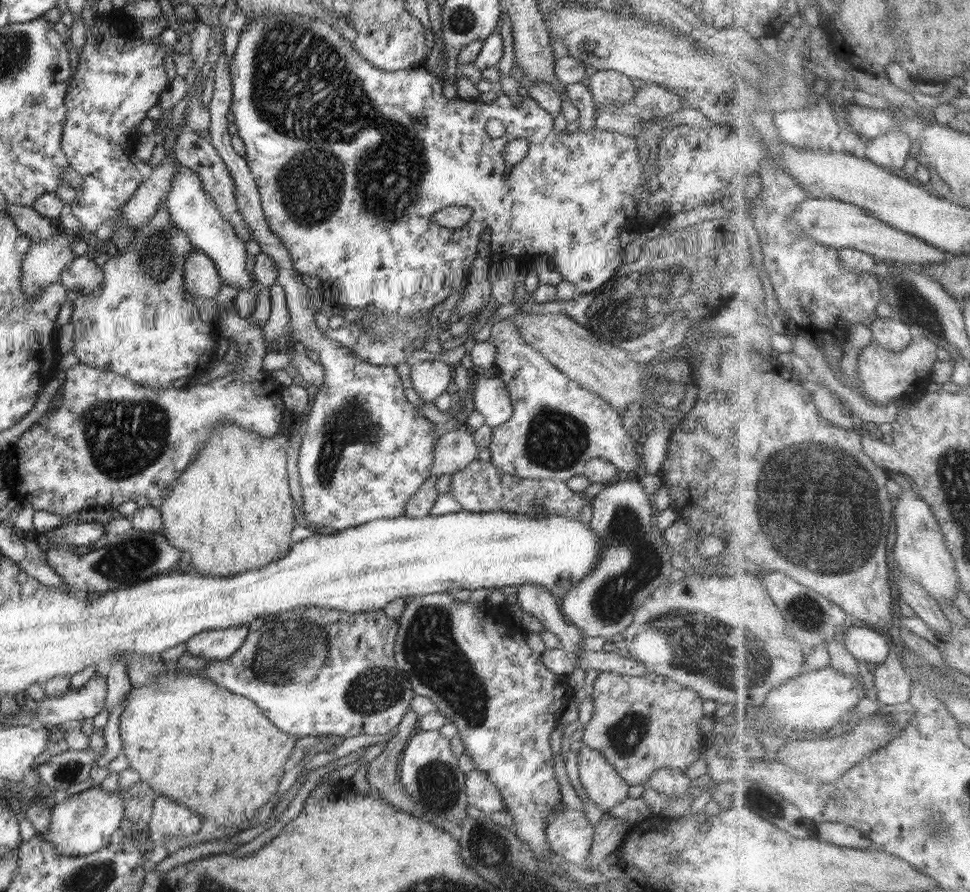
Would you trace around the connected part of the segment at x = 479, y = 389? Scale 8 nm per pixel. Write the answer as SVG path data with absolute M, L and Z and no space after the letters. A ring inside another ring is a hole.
M477 375L472 392L474 408L485 418L485 424L499 427L512 416L510 393L498 376Z

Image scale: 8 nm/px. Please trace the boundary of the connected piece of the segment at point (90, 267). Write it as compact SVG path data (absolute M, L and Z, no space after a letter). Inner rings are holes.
M76 257L62 270L60 282L67 290L80 291L82 297L88 296L96 288L103 286L104 271L95 260Z

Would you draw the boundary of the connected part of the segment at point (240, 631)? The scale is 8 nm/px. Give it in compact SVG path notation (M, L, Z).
M245 624L236 628L200 632L185 642L186 648L192 656L198 658L209 661L226 660L243 645L250 631L249 625Z

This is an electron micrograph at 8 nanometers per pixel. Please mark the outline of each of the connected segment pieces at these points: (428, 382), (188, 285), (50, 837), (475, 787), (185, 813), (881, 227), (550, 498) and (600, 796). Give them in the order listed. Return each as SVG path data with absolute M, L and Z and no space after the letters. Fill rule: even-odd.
M442 360L411 363L412 388L427 402L452 390L453 366Z
M198 250L188 254L190 256L184 263L185 290L194 297L216 300L223 281L216 271L214 262Z
M91 787L66 797L60 804L51 803L49 828L37 834L50 844L62 856L86 856L98 852L110 844L114 834L124 823L123 797L119 792L104 792L100 787Z
M476 769L465 773L465 776L468 805L475 806L482 814L488 815L506 810L497 784L494 784L487 774Z
M159 795L153 801L149 819L150 838L154 844L163 846L165 838L171 836L191 836L201 828L203 819L195 812Z
M812 196L810 200L801 204L797 212L797 221L806 234L822 242L824 246L838 250L856 248L887 263L897 261L906 265L940 265L952 256L946 250L936 248L912 234L890 226L887 222L872 216L867 209L838 199Z
M479 459L450 475L452 477L450 492L462 508L468 512L504 511L526 514L530 518L544 518L549 514L557 514L566 518L579 519L582 506L590 502L584 493L574 492L560 480L518 478L500 470L495 464Z
M585 745L578 750L578 774L589 800L605 813L628 798L629 785L618 774L618 771L605 760L600 752L591 750Z

